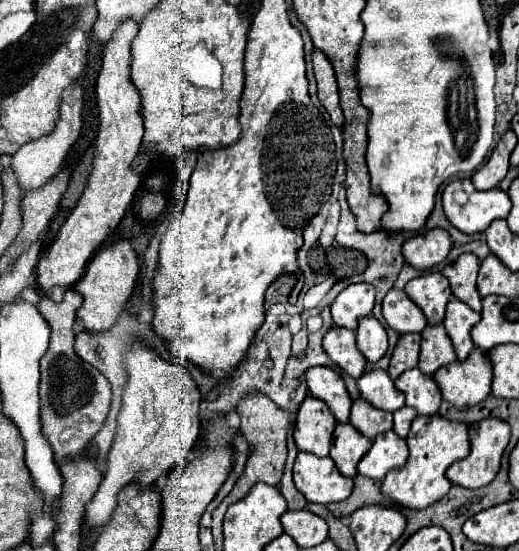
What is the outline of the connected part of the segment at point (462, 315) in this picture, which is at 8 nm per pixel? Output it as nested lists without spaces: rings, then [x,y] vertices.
[[[452,299],[448,303],[448,309],[446,309],[446,319],[444,319],[444,327],[446,327],[446,333],[448,337],[452,339],[452,345],[454,345],[454,351],[456,351],[456,357],[460,361],[464,361],[474,349],[476,345],[472,343],[470,339],[470,329],[480,321],[480,315],[470,309],[468,305],[464,305],[462,301],[458,299]]]

